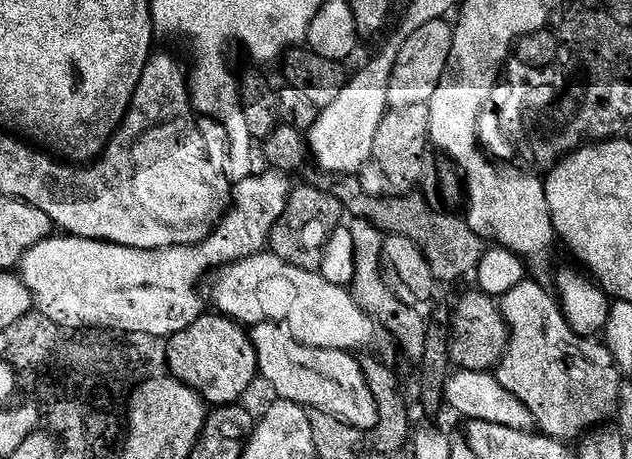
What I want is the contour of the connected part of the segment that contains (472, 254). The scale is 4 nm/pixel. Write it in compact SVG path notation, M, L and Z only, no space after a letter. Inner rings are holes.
M323 172L320 177L317 180L318 188L333 194L333 198L341 202L348 217L369 222L386 235L417 242L421 254L425 254L425 262L429 262L429 270L433 270L433 278L440 285L463 280L478 269L485 251L485 241L468 226L462 215L442 212L420 194L388 194L373 198L373 194L365 194L365 190L361 190L361 182L355 174L337 176L333 172Z

